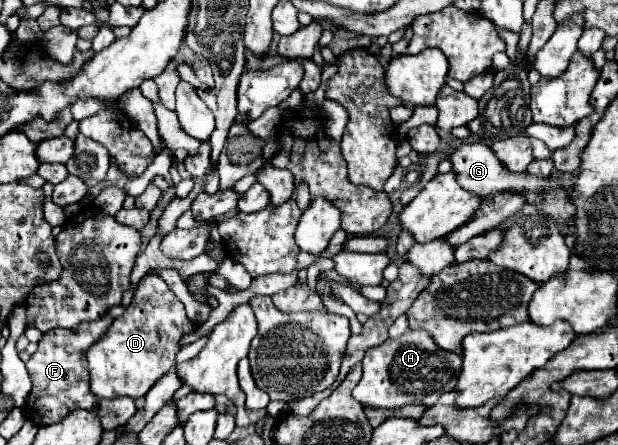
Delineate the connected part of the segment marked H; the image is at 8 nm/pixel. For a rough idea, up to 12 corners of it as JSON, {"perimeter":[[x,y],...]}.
{"perimeter":[[427,332],[363,356],[363,406],[433,406],[455,390],[459,356]]}

